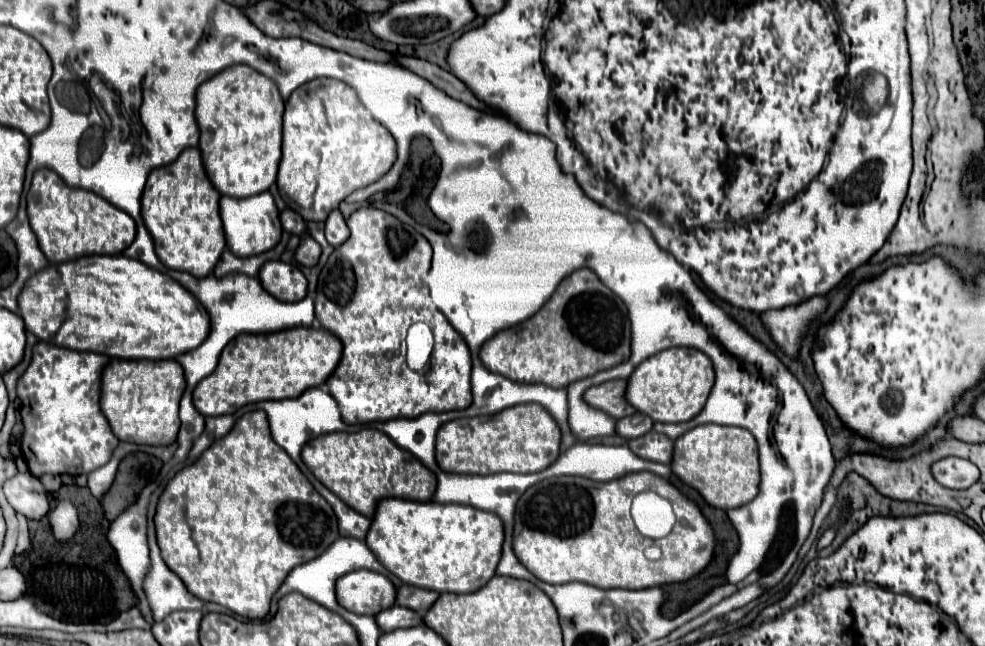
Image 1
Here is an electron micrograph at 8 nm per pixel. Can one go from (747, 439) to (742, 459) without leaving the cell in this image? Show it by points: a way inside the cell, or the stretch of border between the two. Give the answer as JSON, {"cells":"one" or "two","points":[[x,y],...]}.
{"cells":"one","points":[[741,449]]}

